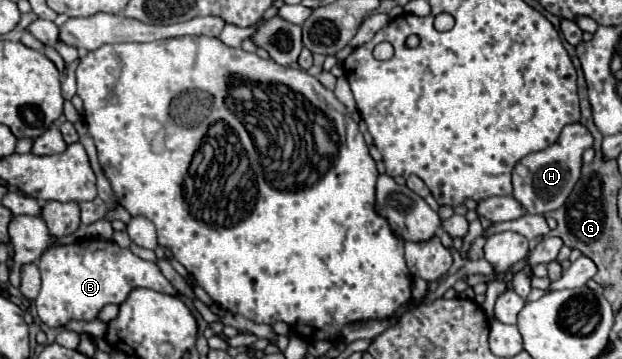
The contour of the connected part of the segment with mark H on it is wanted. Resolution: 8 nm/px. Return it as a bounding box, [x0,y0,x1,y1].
[513,123,593,215]

